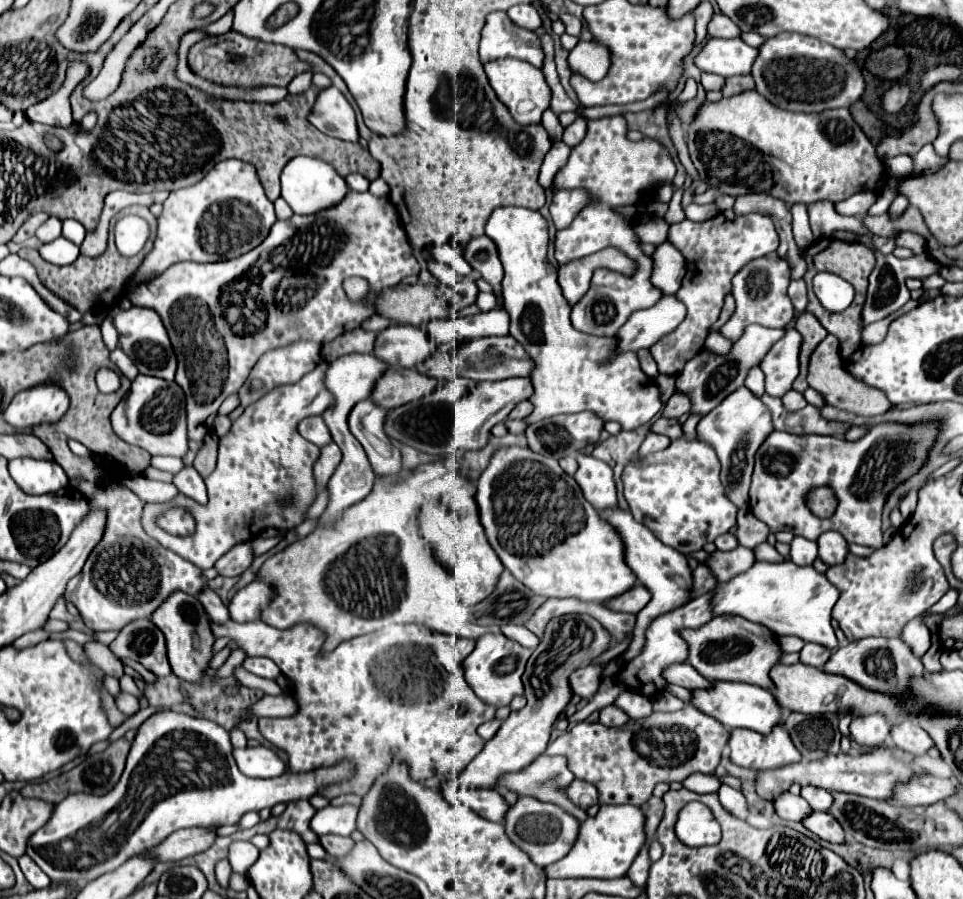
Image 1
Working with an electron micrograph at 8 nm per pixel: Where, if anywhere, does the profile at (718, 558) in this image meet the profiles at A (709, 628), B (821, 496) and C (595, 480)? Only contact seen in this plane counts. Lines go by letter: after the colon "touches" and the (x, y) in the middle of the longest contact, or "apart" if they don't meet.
A: apart
B: apart
C: apart

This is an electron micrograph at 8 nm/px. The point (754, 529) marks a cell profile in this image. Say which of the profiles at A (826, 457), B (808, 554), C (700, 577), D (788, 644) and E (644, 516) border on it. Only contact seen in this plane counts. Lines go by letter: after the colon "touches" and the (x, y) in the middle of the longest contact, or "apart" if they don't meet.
A: touches (759, 519)
B: apart
C: apart
D: apart
E: touches (736, 515)

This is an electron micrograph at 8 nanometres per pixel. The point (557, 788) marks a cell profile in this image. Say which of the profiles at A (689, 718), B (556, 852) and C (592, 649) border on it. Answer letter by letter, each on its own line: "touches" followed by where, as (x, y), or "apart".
A: touches (566, 760)
B: touches (553, 804)
C: touches (516, 770)

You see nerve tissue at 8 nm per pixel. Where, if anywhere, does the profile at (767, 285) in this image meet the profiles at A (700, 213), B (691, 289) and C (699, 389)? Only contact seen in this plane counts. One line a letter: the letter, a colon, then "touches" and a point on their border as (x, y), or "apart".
A: apart
B: touches (746, 264)
C: touches (758, 324)

